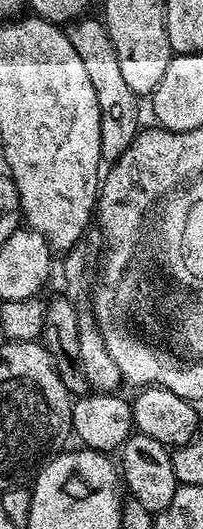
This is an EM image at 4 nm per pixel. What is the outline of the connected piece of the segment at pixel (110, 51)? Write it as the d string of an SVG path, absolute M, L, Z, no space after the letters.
M82 16L71 21L67 26L69 39L73 42L75 52L79 52L79 60L83 60L87 68L87 77L91 80L91 88L95 88L95 100L99 100L99 148L102 163L112 164L127 151L135 140L139 124L137 124L138 95L127 88L119 69L119 56L115 56L115 48L111 44L111 36L105 31L104 21L100 17Z

